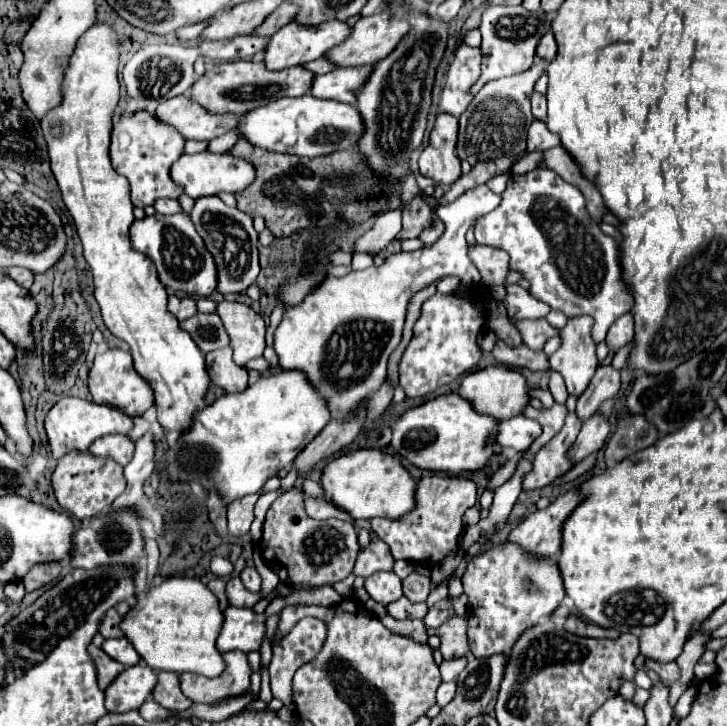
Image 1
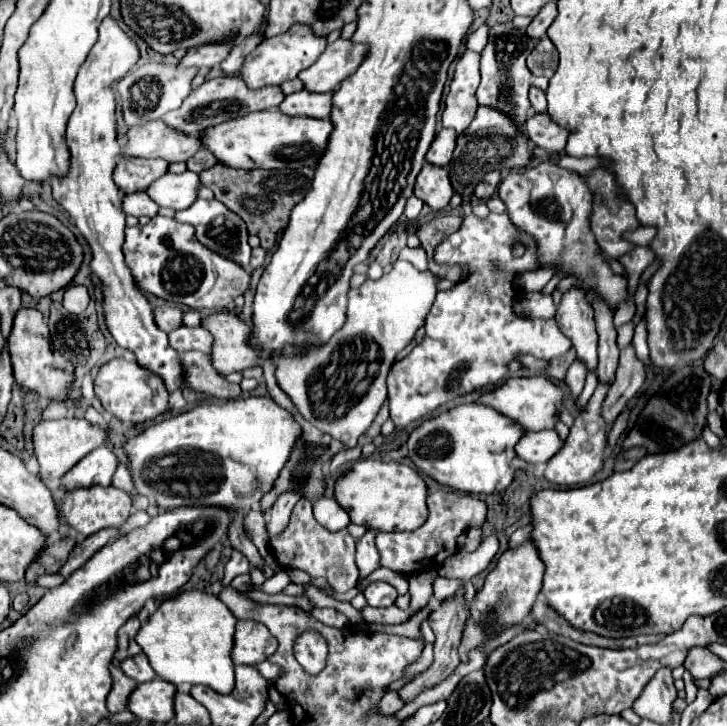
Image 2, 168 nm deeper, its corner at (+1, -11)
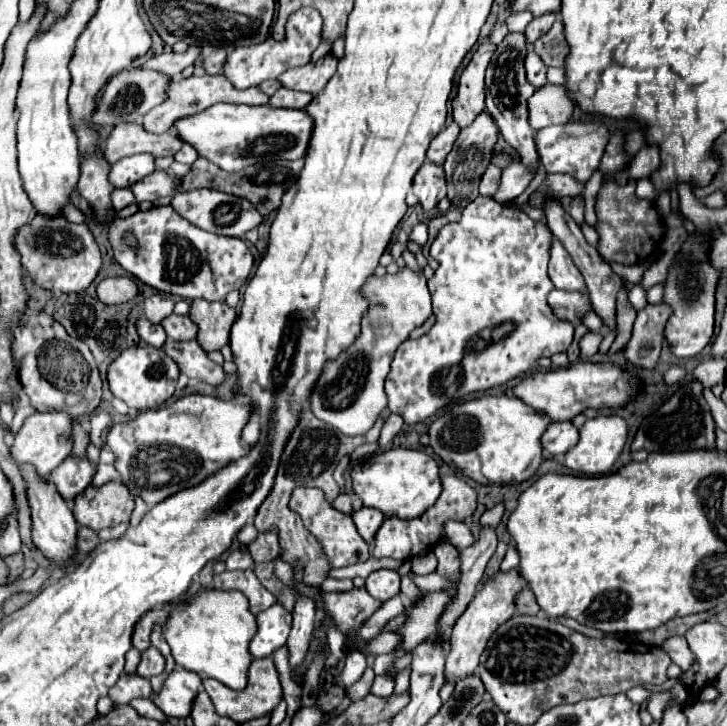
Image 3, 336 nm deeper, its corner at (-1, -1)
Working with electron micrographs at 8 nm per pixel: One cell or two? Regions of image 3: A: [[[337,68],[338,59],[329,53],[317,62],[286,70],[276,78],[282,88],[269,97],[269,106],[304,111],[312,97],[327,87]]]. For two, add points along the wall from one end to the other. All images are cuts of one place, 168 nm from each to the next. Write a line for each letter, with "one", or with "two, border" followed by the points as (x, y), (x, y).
A: two, border (282, 88), (287, 87), (304, 91), (311, 97)

